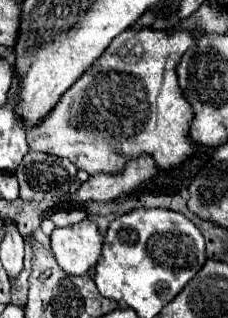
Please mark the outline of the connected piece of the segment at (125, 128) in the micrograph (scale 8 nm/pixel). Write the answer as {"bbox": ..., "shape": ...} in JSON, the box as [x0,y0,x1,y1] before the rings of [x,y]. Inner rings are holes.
{"bbox":[27,26,205,176],"shape":[[[147,26],[147,28],[139,28],[139,30],[127,28],[125,32],[121,32],[121,34],[109,44],[109,48],[105,50],[105,54],[103,54],[99,60],[95,60],[95,64],[91,64],[91,68],[87,68],[87,72],[65,92],[65,96],[63,96],[63,98],[59,100],[59,104],[53,108],[51,116],[47,116],[47,120],[43,120],[39,126],[27,130],[27,144],[29,144],[29,148],[31,148],[31,150],[37,150],[37,152],[45,152],[45,154],[55,154],[55,156],[69,158],[79,170],[85,170],[89,176],[93,176],[93,174],[119,174],[119,172],[123,170],[123,166],[129,162],[129,158],[139,158],[139,156],[143,156],[143,154],[151,156],[153,162],[155,162],[155,166],[157,166],[159,170],[171,170],[171,168],[181,166],[183,162],[187,162],[187,160],[195,154],[195,144],[193,144],[191,138],[189,138],[189,128],[191,128],[191,122],[193,122],[195,114],[193,114],[191,104],[185,100],[185,96],[183,96],[183,92],[181,92],[181,88],[179,88],[175,68],[177,68],[177,64],[181,62],[183,52],[185,52],[187,48],[195,46],[197,40],[199,40],[203,34],[205,34],[205,30],[201,30],[201,28],[197,28],[197,30],[177,30],[177,32],[173,32],[173,34],[169,34],[167,30],[155,30],[155,28],[149,28],[149,26]]]}

